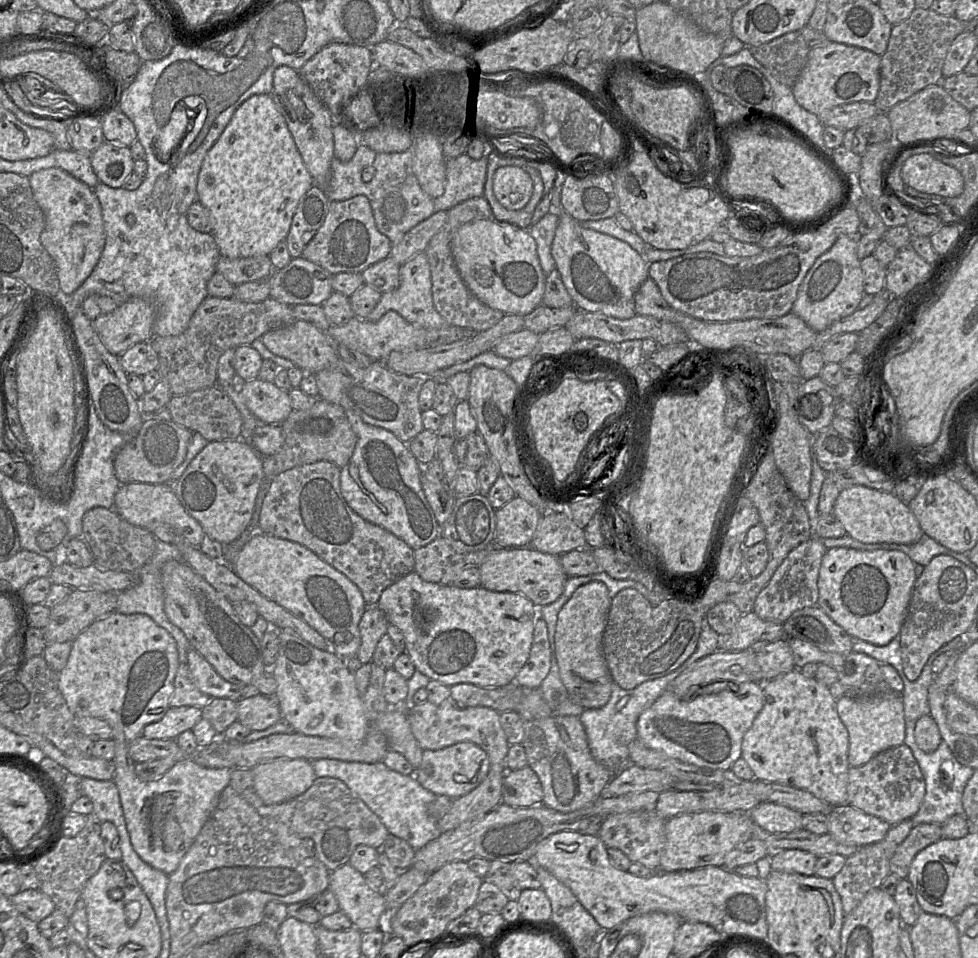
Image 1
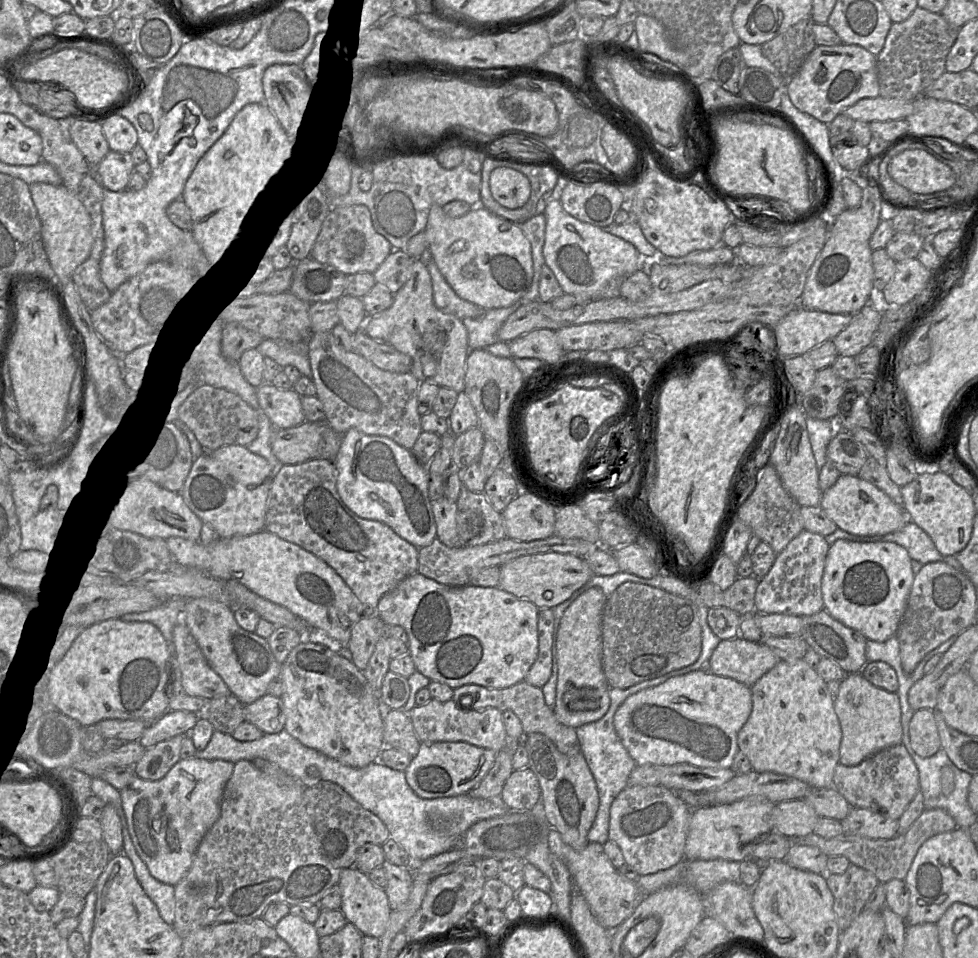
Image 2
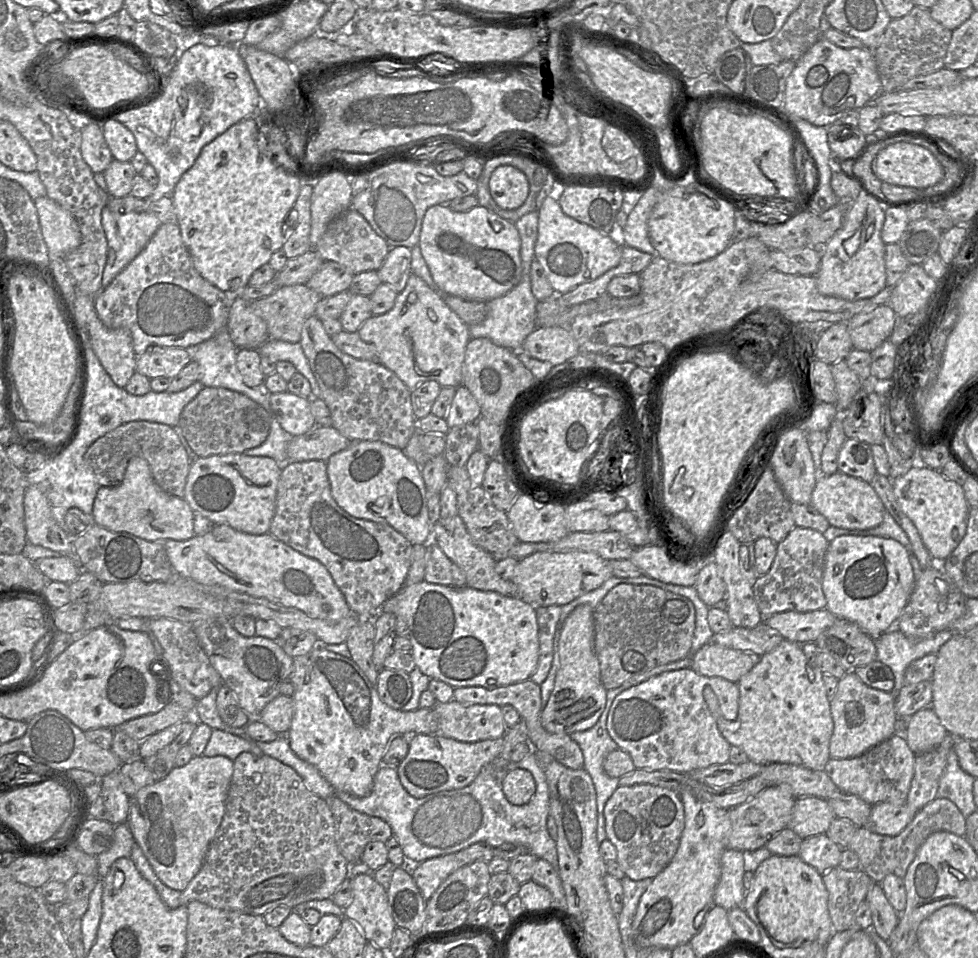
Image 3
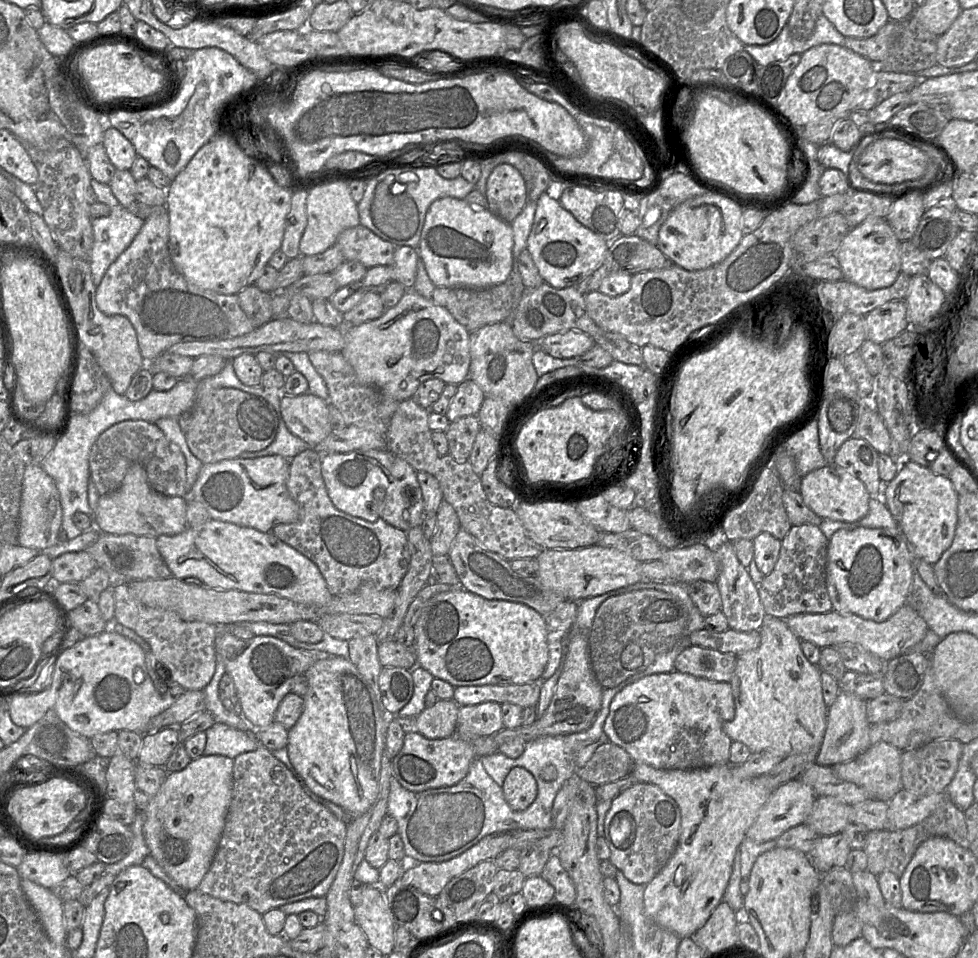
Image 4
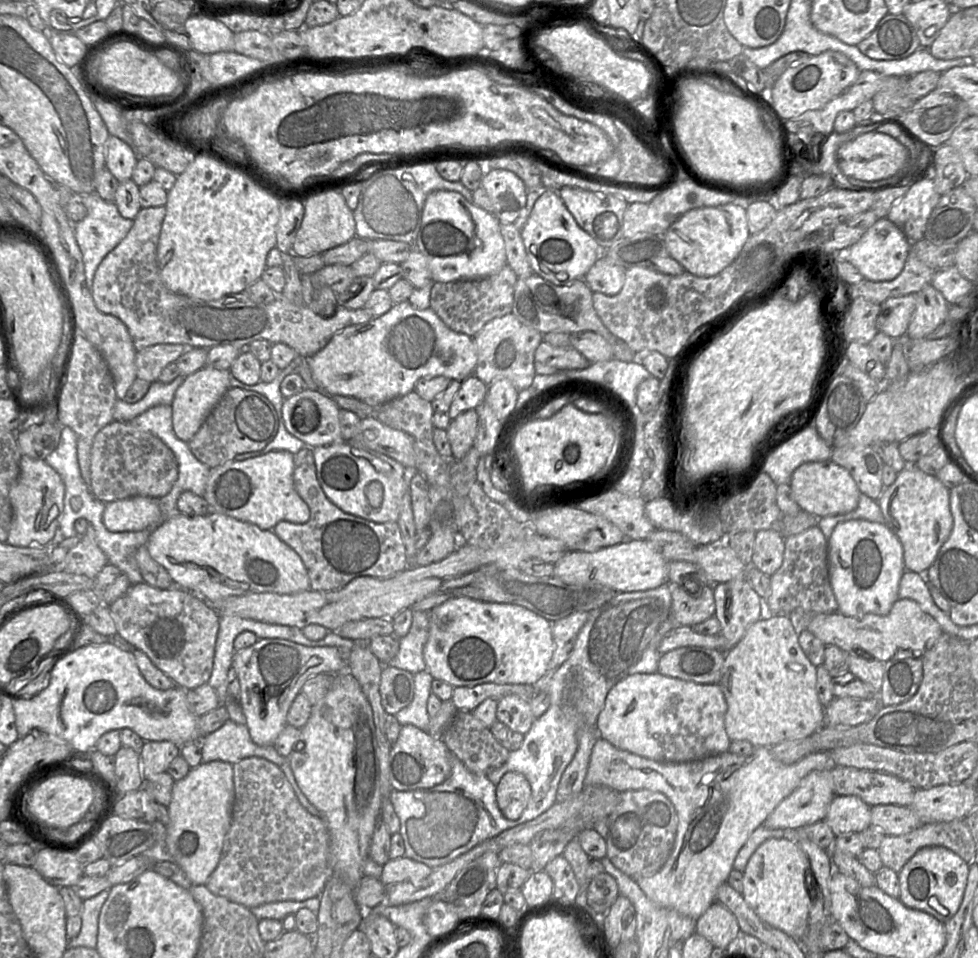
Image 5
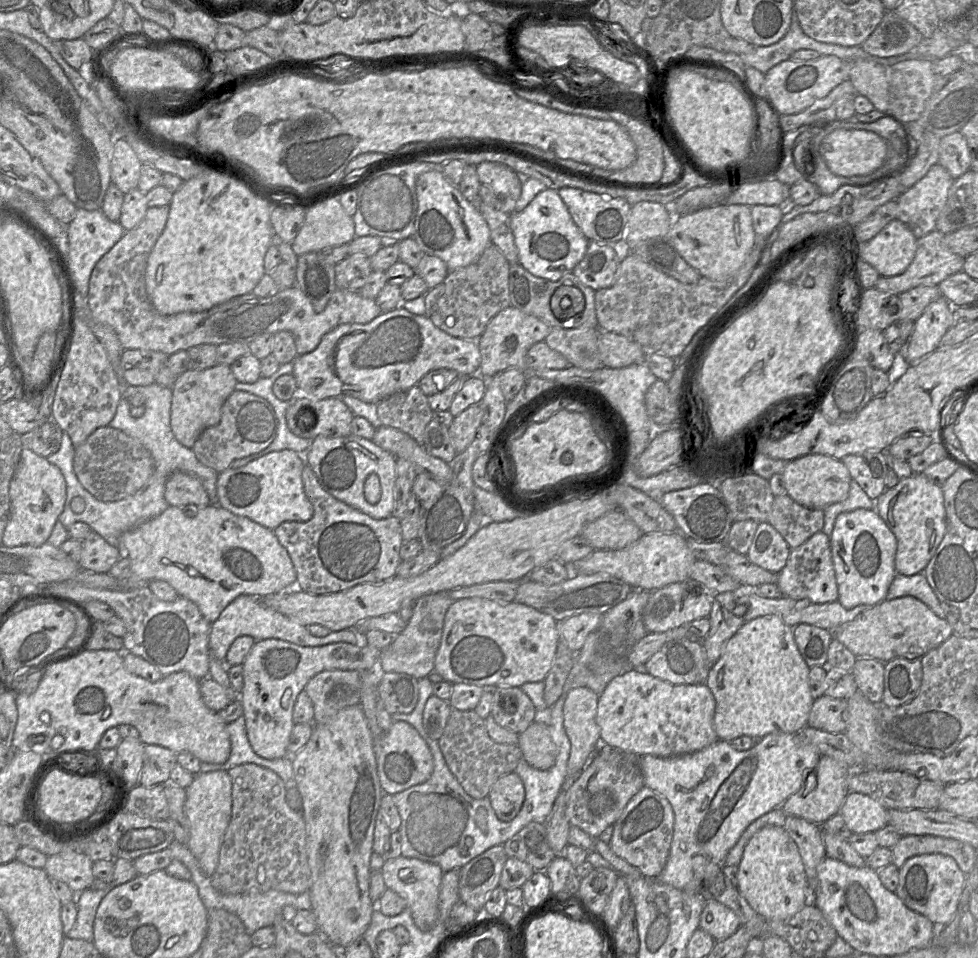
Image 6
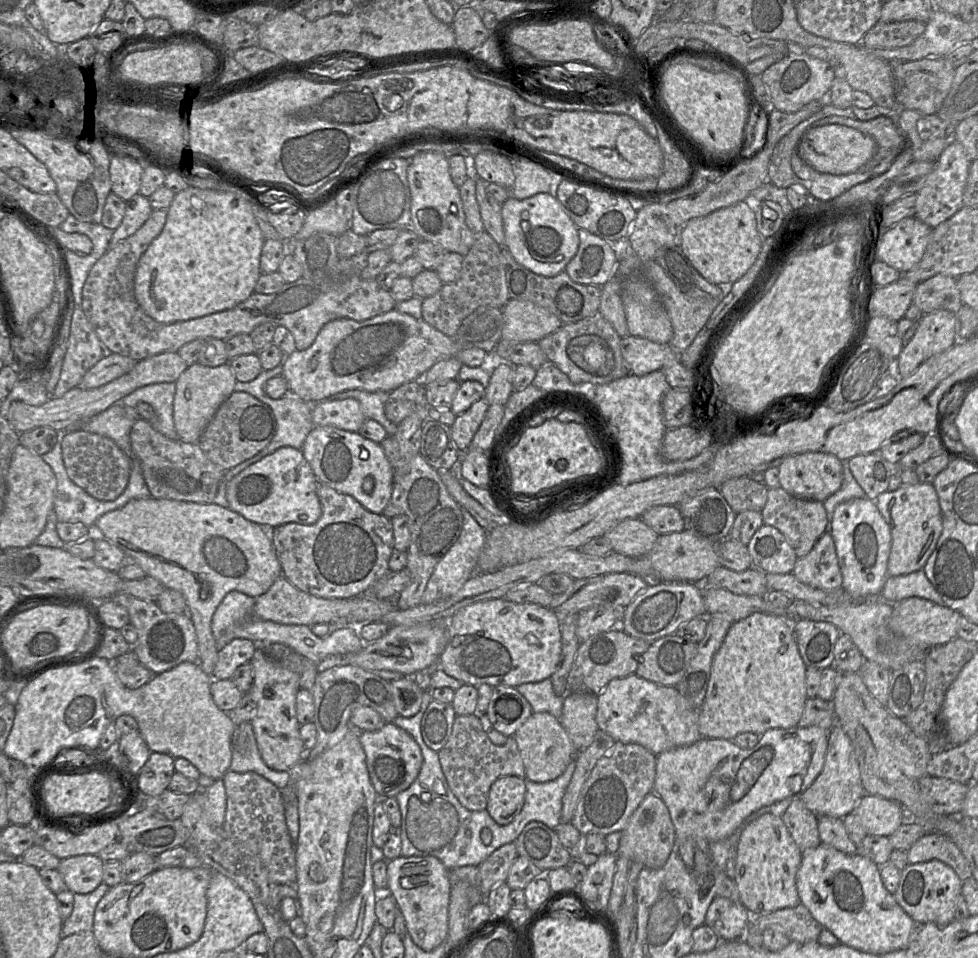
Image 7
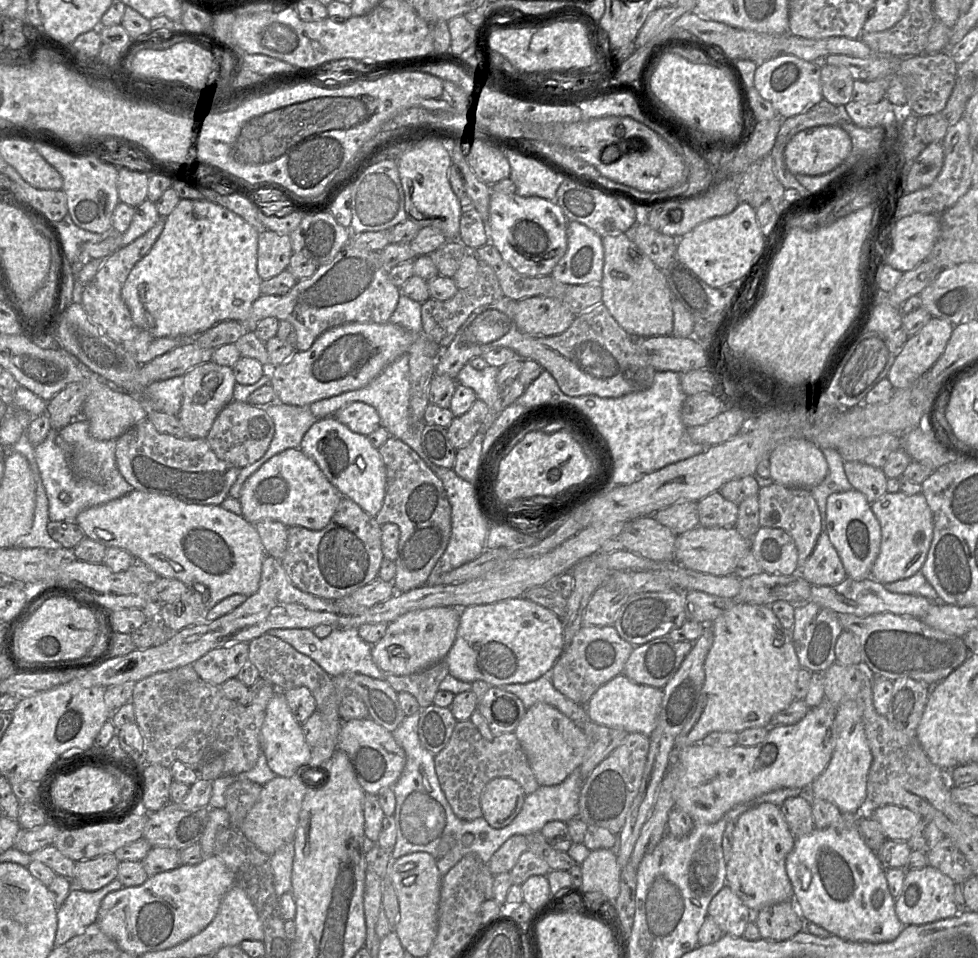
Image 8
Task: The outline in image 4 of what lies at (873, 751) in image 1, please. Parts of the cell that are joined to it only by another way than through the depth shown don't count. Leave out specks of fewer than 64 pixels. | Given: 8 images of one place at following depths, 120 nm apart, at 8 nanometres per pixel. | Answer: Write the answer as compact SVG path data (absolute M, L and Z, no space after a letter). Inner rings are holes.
M840 691L833 704L828 708L827 728L815 763L833 767L836 764L852 760L871 746L870 727L871 724L867 719L867 700Z

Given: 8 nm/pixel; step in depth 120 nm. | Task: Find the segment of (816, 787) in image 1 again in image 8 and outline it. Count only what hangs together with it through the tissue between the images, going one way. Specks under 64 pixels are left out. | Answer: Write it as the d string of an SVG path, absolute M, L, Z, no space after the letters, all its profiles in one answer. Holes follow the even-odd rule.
M736 601L709 625L713 643L704 662L705 681L694 713L676 738L675 748L701 743L712 732L739 734L750 728L770 728L772 717L796 700L797 677L801 666L793 645L792 630L782 626L769 606Z

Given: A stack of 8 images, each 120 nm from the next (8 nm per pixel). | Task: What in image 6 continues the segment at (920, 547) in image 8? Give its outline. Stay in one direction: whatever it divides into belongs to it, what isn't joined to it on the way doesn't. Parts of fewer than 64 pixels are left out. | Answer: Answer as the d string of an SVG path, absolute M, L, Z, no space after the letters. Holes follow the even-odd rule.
M923 473L912 474L874 500L874 509L896 537L896 573L912 576L923 571L946 533L942 486L931 482Z

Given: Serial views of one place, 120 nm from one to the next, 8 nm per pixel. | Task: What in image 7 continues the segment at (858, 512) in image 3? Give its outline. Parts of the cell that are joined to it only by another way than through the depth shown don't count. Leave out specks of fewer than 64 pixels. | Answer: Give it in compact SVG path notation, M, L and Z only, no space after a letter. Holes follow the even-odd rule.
M824 452L788 456L778 471L780 487L787 493L821 502L839 490L843 479L842 461Z

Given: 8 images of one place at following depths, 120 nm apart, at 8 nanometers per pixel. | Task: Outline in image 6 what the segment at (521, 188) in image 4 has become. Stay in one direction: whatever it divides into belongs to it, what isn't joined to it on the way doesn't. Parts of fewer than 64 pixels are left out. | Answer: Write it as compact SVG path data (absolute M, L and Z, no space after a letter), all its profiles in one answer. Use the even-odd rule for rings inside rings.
M483 161L476 165L481 184L491 188L497 198L497 209L511 214L521 195L522 184L518 174L506 165Z

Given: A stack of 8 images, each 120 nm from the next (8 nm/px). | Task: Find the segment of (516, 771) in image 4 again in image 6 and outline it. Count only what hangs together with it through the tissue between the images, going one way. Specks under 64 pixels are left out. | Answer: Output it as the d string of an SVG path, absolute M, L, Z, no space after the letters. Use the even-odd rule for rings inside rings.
M515 772L501 776L488 795L496 816L503 822L512 821L520 812L525 800L525 786Z

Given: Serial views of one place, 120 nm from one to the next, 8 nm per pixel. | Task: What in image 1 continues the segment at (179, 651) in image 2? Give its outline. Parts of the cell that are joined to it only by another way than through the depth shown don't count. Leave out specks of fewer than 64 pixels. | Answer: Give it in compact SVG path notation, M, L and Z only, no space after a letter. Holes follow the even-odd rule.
M194 648L188 650L186 664L197 688L212 698L238 701L241 698L259 693L254 686L233 684L222 678Z

